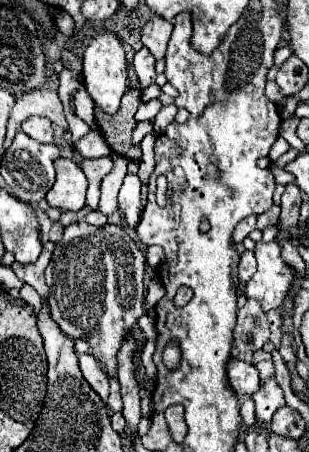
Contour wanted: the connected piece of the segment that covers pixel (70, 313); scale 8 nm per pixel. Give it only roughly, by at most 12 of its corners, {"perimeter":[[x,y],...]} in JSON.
{"perimeter":[[116,224],[64,228],[46,268],[60,330],[118,378],[146,256]]}

